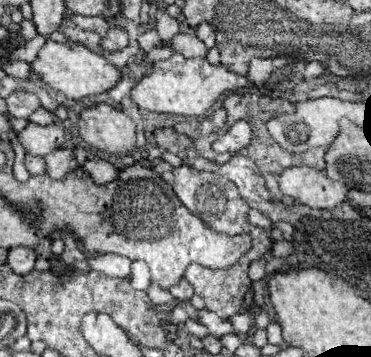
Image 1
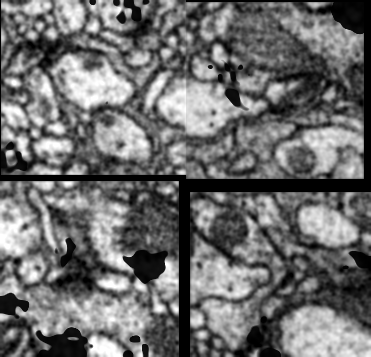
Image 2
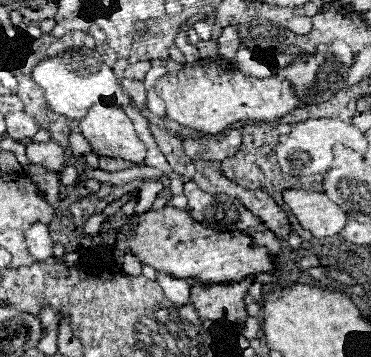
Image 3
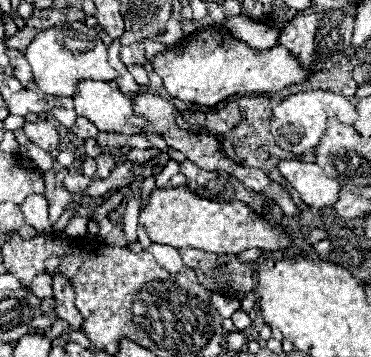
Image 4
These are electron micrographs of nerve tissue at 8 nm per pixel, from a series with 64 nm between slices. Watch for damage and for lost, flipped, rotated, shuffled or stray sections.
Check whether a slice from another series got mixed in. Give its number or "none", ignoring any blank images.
none

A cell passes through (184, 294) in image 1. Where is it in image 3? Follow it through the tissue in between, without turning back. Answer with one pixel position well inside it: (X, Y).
(178, 290)

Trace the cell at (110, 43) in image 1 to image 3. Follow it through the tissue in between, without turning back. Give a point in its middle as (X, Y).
(137, 71)

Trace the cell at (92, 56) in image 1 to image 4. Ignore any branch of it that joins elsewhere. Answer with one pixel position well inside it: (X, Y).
(70, 52)

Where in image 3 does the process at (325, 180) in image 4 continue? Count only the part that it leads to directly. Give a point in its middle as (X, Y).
(313, 211)

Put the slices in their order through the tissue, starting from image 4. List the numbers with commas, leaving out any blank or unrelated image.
4, 3, 2, 1

